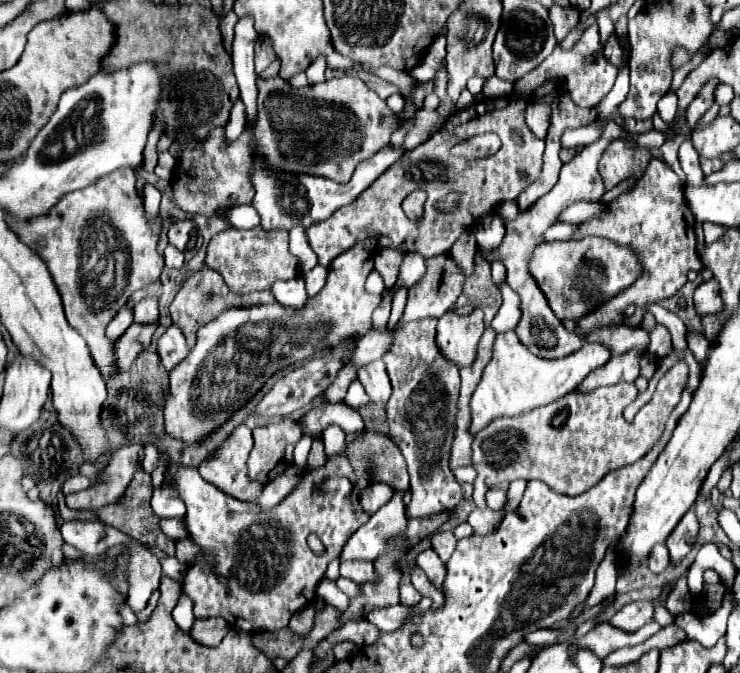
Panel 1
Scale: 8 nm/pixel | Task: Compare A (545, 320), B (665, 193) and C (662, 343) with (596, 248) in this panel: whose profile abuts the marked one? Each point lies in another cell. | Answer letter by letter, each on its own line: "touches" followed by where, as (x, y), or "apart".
A: touches (539, 285)
B: touches (617, 244)
C: apart

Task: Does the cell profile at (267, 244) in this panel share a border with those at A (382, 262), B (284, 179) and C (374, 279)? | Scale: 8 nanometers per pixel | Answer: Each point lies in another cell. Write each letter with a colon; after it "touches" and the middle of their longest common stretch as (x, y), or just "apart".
A: apart
B: touches (272, 231)
C: apart

